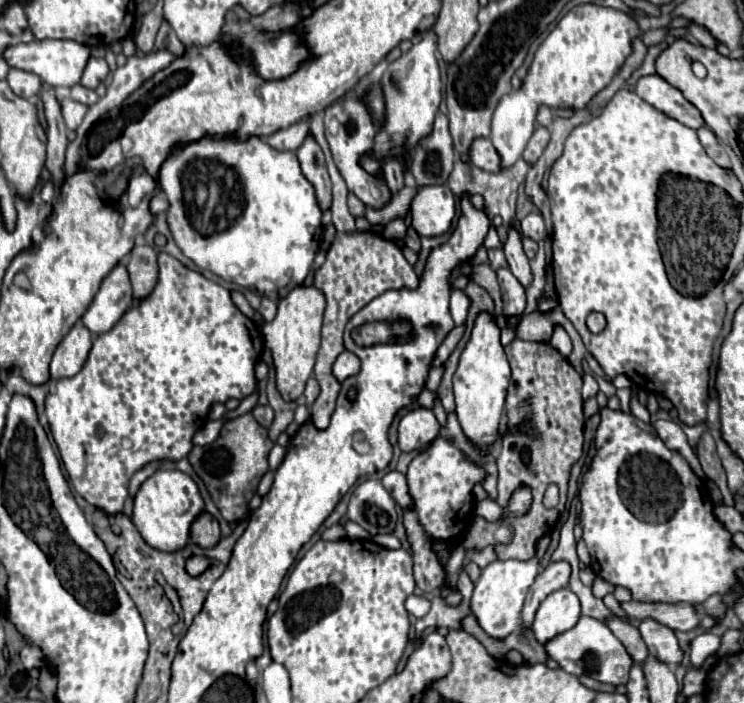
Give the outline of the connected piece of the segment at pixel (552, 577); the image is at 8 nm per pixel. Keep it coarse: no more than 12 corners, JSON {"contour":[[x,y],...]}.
{"contour":[[550,563],[528,591],[522,625],[534,623],[540,603],[568,587],[570,565]]}

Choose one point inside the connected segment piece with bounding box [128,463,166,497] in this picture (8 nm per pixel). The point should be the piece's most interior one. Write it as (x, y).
(143, 474)

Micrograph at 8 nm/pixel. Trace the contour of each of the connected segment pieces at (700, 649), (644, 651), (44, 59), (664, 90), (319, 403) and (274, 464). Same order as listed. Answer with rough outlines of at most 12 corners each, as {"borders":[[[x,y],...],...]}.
{"borders":[[[702,633],[692,641],[690,661],[702,667],[720,647],[720,637]],[[612,619],[608,627],[642,665],[648,647],[638,627]],[[44,39],[6,47],[10,67],[52,87],[80,81],[90,49]],[[660,75],[640,77],[636,93],[658,111],[700,129],[704,119]],[[336,233],[314,287],[326,295],[312,423],[326,429],[348,319],[390,289],[414,289],[402,249]],[[278,443],[268,455],[270,471],[276,471],[286,449]]]}

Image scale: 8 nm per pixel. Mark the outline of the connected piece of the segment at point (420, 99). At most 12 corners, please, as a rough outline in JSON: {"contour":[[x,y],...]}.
{"contour":[[430,29],[384,71],[374,155],[400,157],[432,131],[442,75]]}

